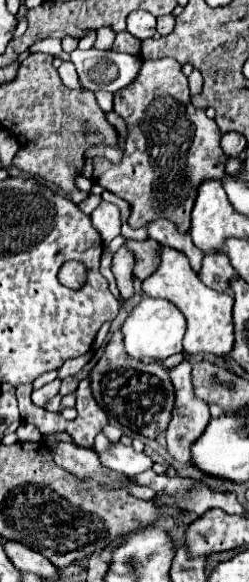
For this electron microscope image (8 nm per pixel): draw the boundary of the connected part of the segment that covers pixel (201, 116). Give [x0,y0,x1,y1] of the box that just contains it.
[92,57,228,233]

